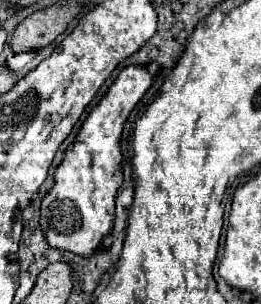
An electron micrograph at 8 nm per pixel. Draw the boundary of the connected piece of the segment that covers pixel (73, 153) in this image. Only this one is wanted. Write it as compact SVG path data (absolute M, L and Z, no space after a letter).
M127 66L119 72L107 94L101 98L101 102L91 110L87 120L83 122L75 142L65 150L65 156L55 170L55 184L51 192L41 202L41 228L47 238L47 242L53 248L69 250L79 256L89 256L95 252L95 248L101 244L103 236L111 234L113 222L115 222L115 196L117 190L123 184L123 154L121 154L120 140L124 124L129 114L135 108L135 104L145 96L145 92L151 88L153 76L145 66Z

